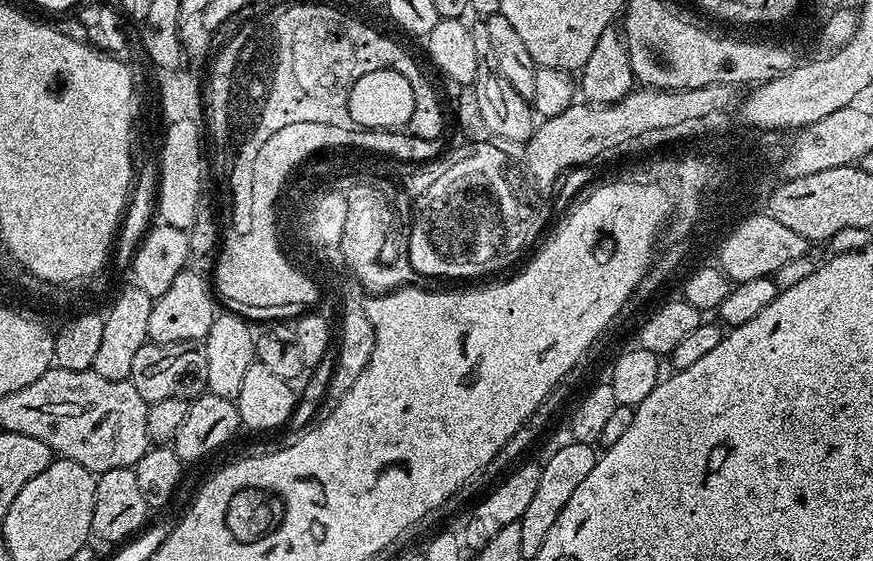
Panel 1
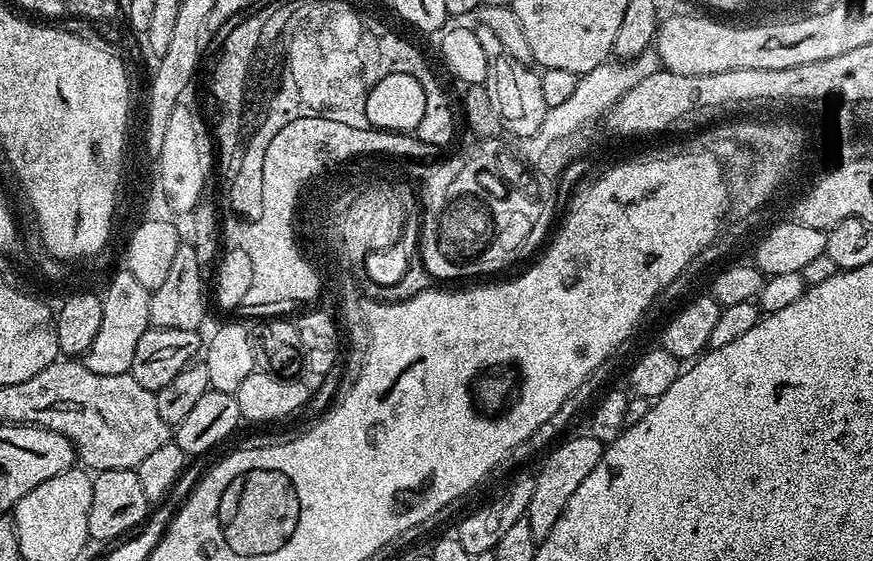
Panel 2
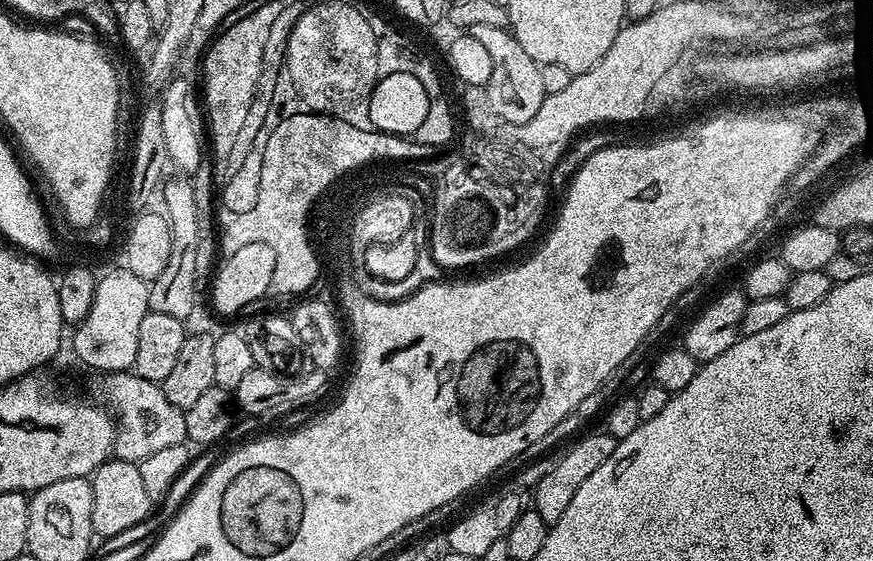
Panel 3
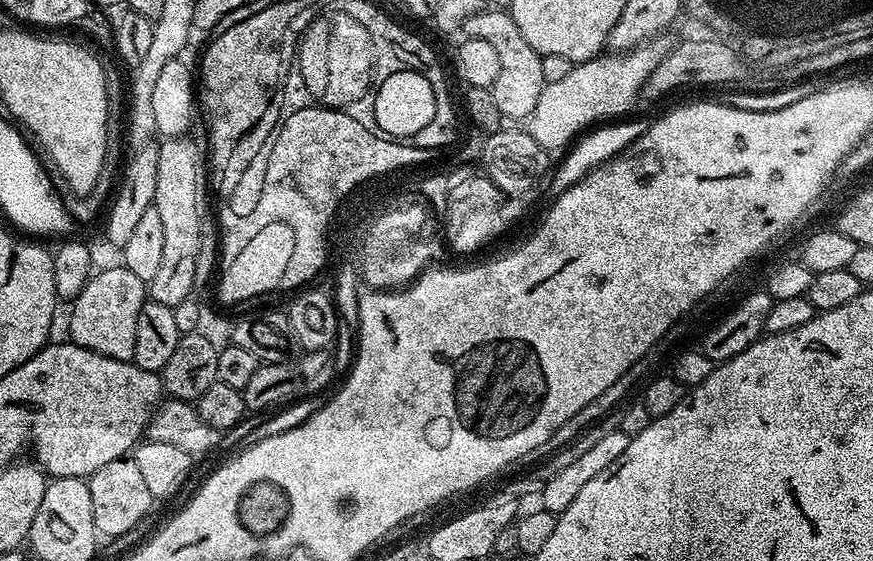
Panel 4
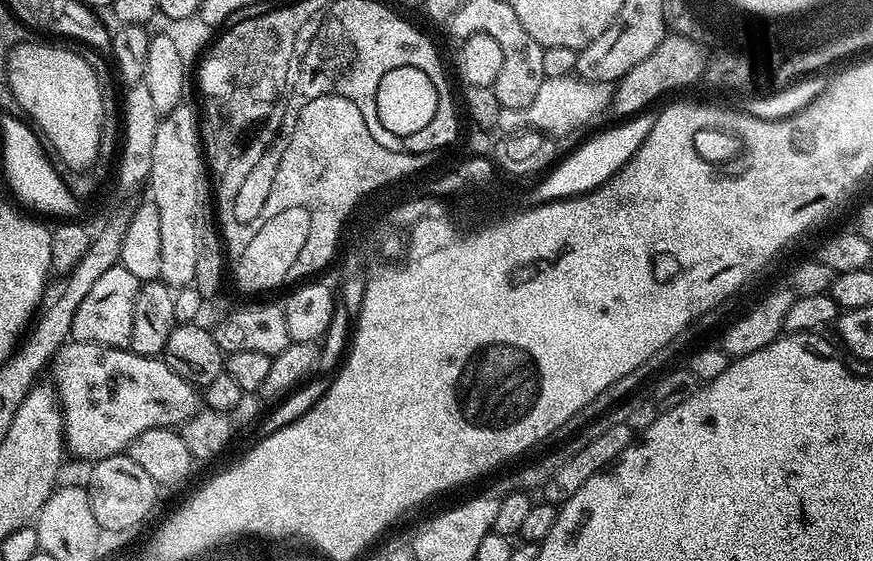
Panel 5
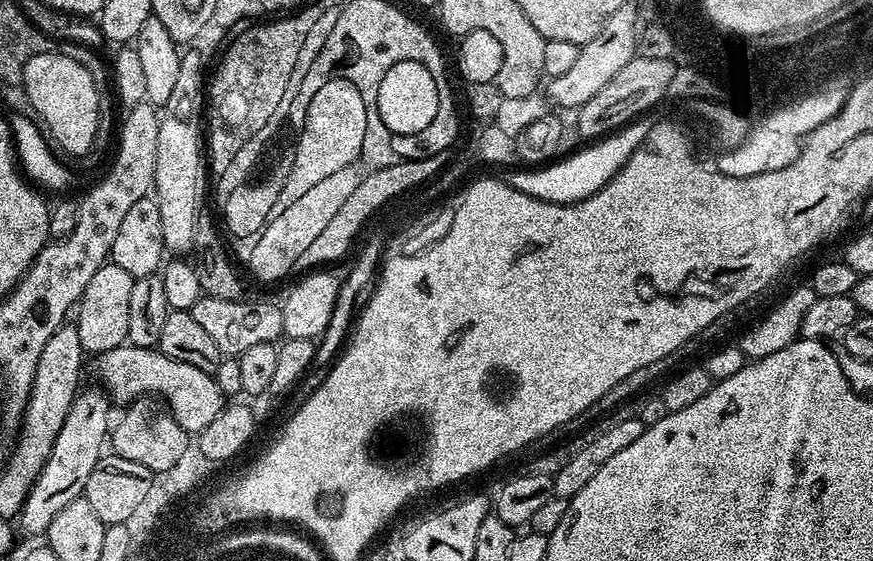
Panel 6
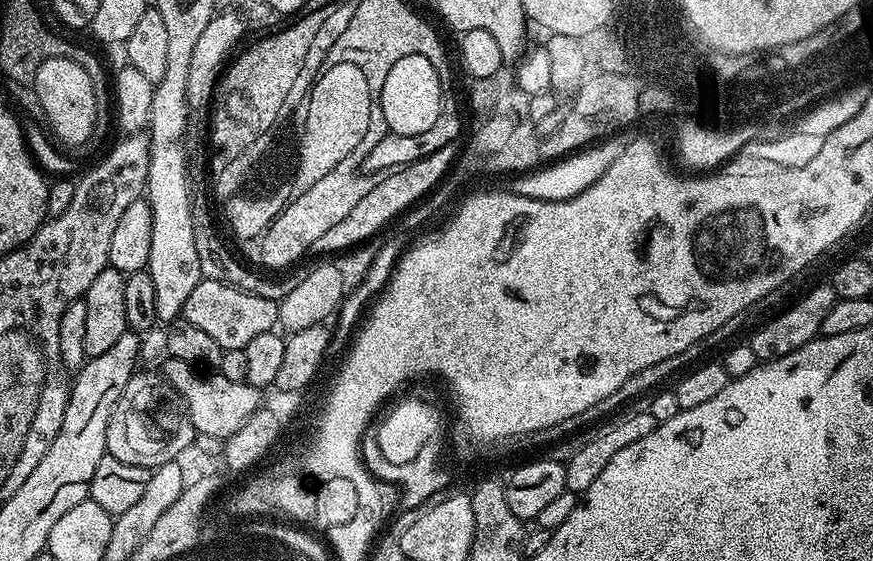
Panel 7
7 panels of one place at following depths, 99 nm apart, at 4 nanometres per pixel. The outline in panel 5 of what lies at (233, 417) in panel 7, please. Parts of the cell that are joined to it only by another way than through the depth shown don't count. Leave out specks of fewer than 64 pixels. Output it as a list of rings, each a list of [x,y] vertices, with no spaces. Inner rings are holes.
[[[69,342],[56,351],[51,372],[50,380],[63,412],[67,451],[87,462],[127,453],[134,441],[151,428],[182,426],[202,404],[194,385],[174,374],[165,360],[139,356],[128,348]]]

